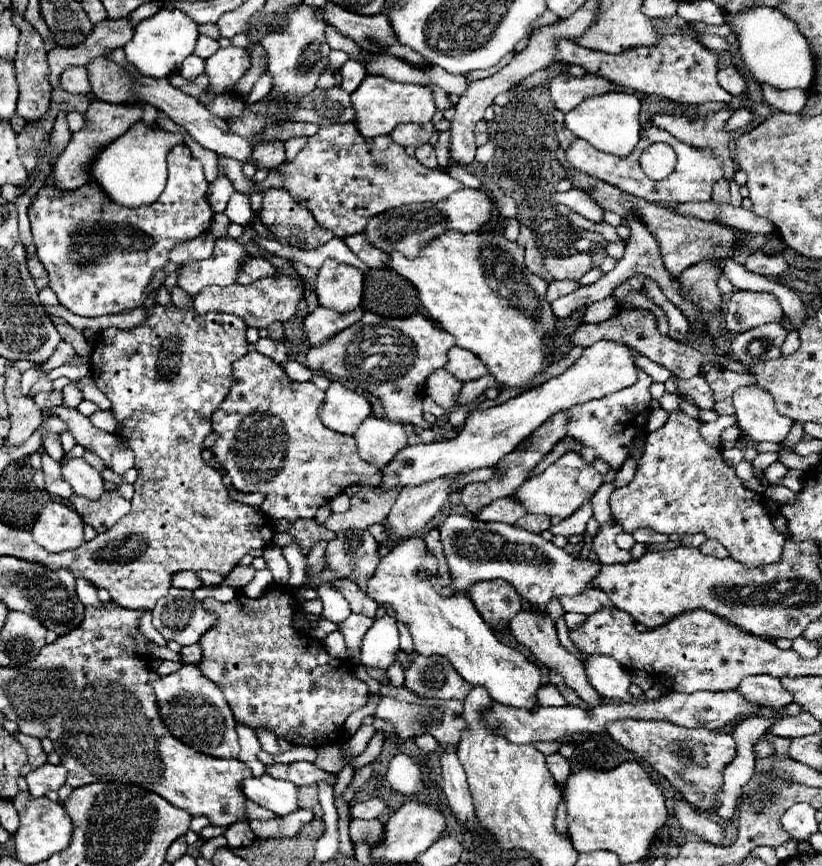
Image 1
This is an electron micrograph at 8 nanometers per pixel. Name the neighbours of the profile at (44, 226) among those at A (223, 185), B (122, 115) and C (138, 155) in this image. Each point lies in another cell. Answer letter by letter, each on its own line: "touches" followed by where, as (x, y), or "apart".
A: touches (208, 200)
B: touches (66, 191)
C: touches (145, 205)

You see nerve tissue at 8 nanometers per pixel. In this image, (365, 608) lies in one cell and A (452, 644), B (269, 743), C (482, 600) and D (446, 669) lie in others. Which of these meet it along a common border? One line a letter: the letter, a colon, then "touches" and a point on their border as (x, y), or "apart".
A: touches (372, 598)
B: apart
C: apart
D: apart

